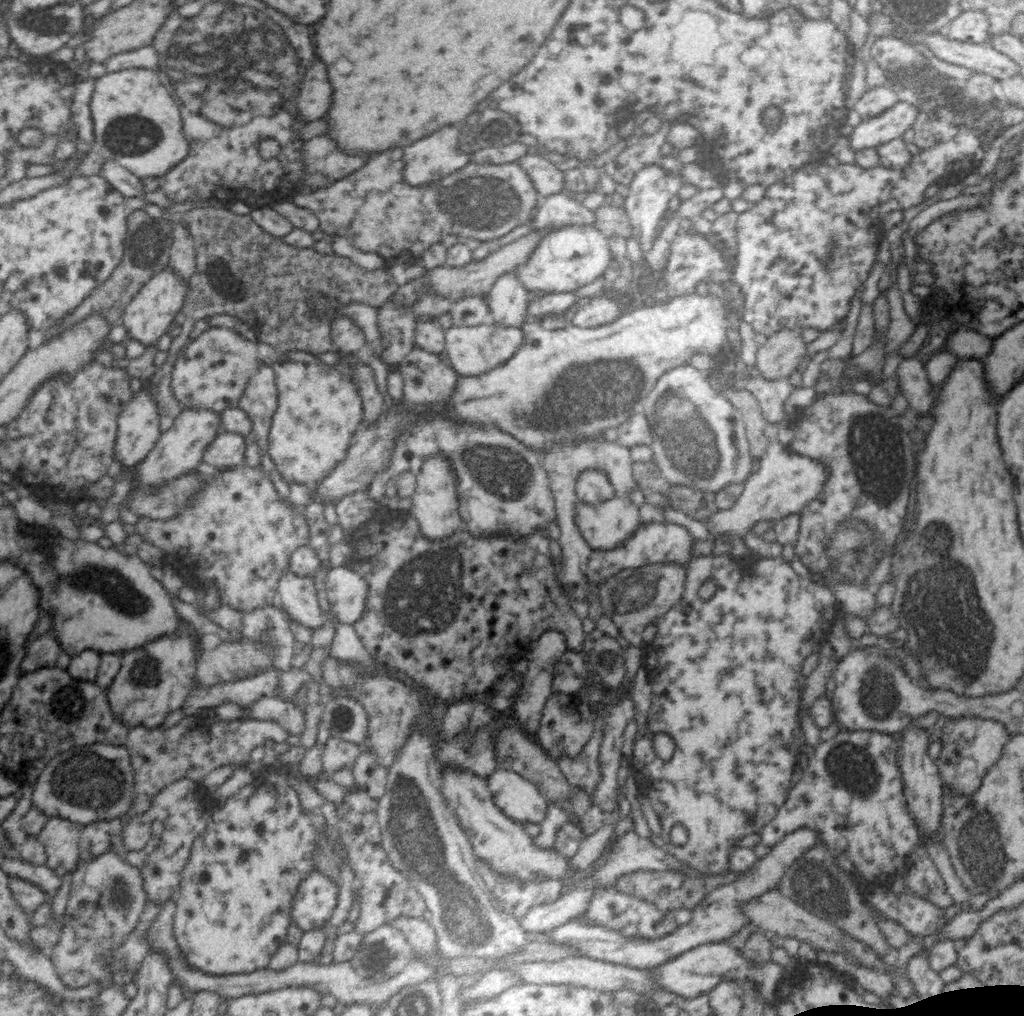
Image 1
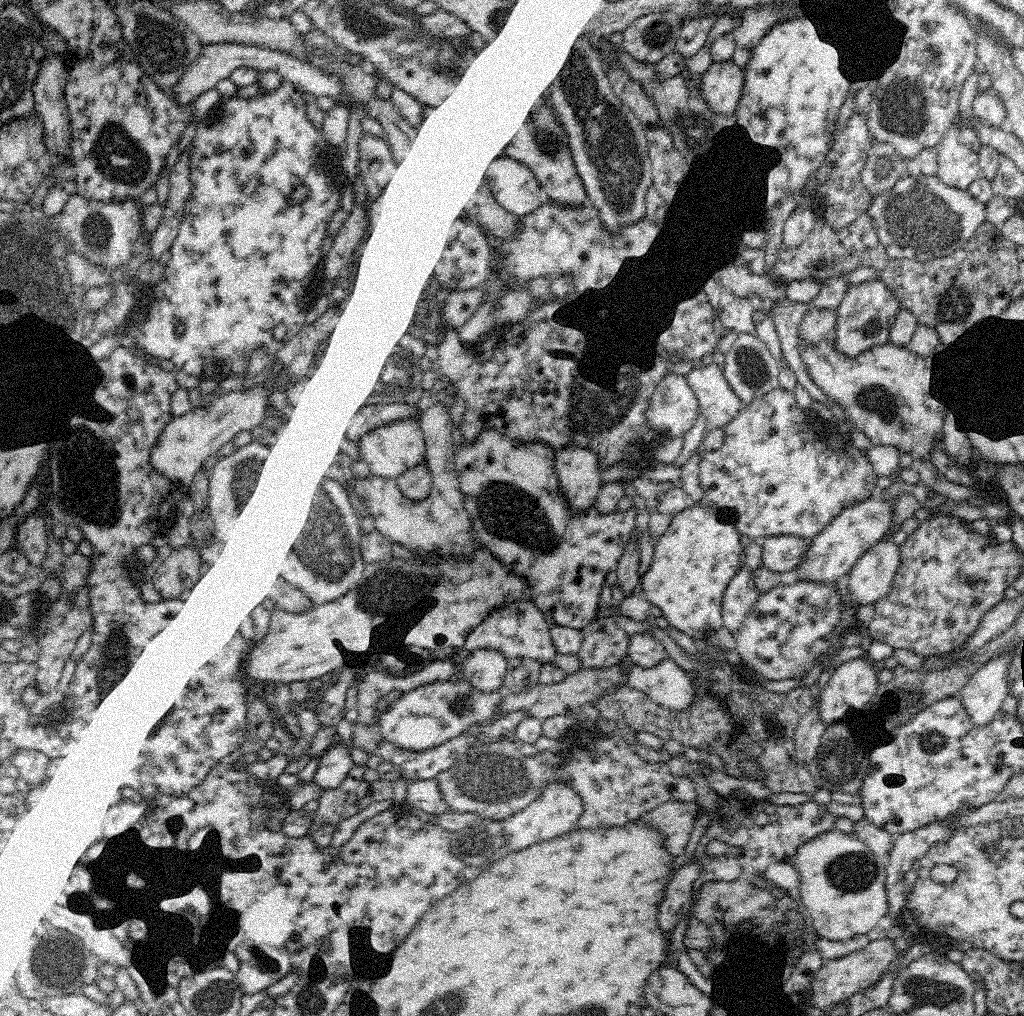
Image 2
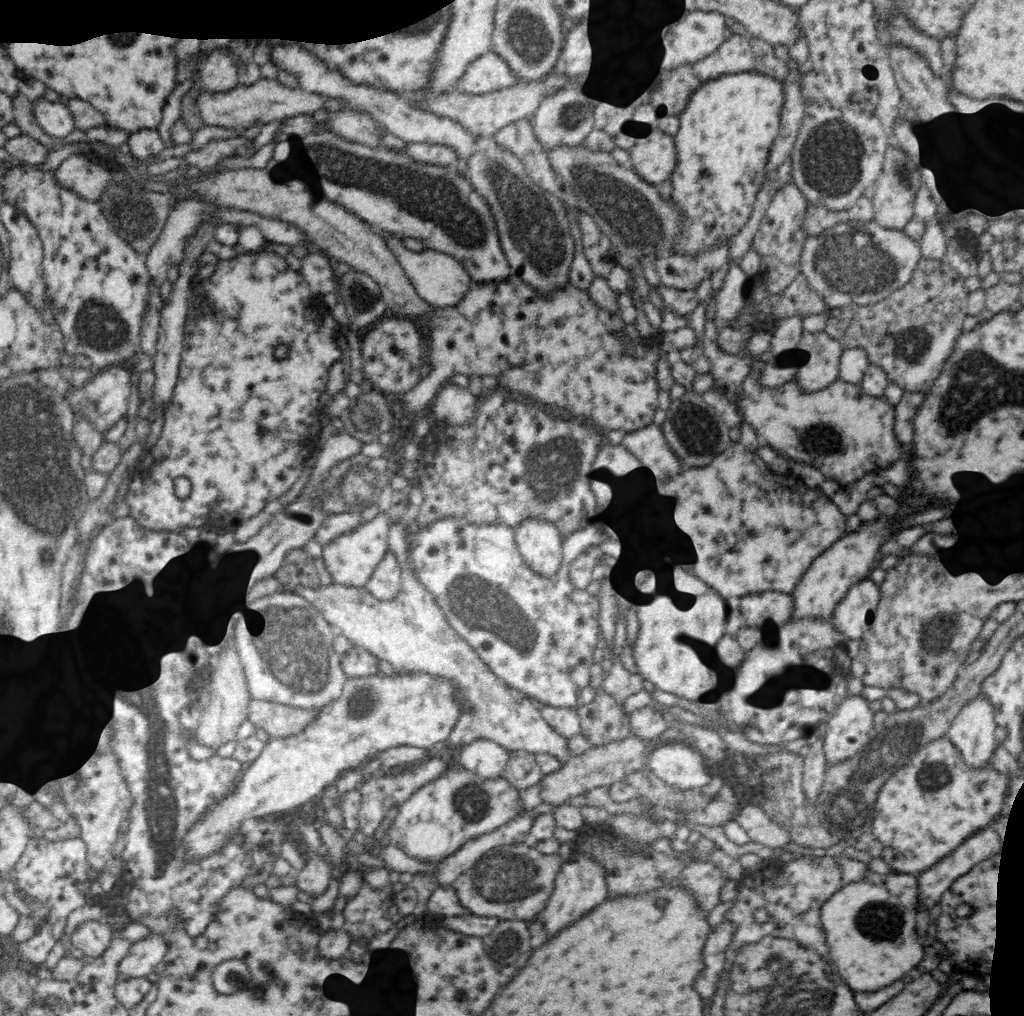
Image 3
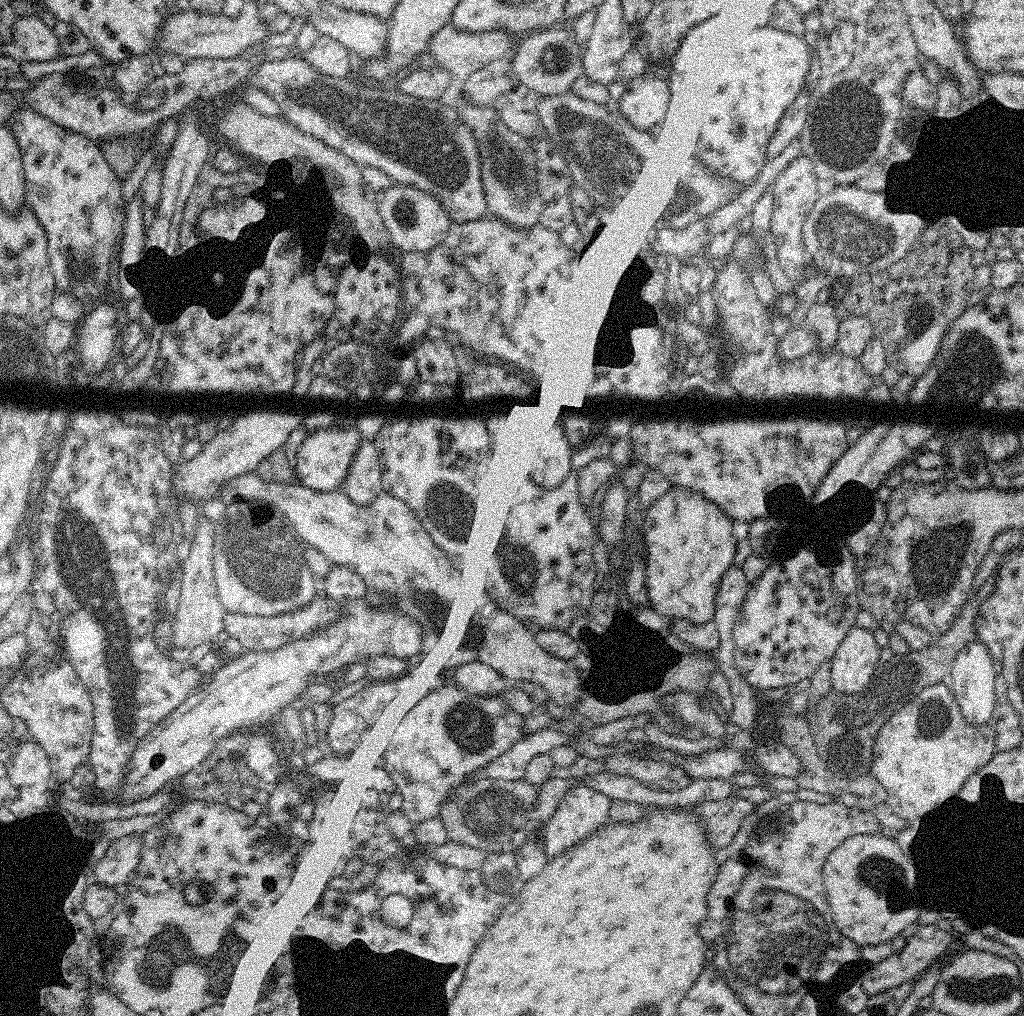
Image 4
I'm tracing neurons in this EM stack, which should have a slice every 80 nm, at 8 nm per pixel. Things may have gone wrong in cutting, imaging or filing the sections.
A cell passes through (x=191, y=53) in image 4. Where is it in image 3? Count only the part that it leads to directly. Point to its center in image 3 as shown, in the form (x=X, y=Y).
(x=265, y=102)

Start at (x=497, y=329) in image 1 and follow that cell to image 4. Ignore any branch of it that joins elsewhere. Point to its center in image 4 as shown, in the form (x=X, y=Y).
(x=386, y=546)

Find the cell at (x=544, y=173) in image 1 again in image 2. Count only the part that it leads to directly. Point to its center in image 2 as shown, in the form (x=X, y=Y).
(x=424, y=795)

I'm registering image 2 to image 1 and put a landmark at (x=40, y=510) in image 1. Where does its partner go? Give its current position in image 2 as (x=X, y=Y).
(x=967, y=506)

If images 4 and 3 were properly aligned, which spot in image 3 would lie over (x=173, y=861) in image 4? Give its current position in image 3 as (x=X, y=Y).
(x=207, y=946)

